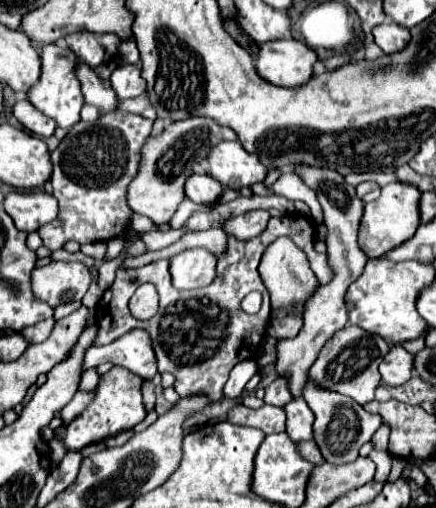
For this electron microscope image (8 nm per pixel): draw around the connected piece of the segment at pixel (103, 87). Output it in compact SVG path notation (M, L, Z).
M78 59L76 77L78 77L80 85L82 85L82 95L84 95L86 103L96 105L104 113L118 107L118 99L114 97L114 91L110 87L110 83L100 79L90 67L86 67L86 63L82 59Z

